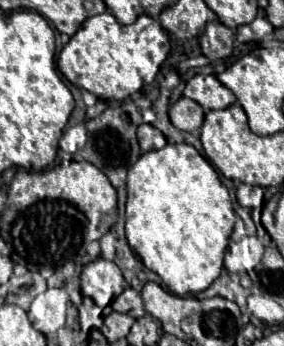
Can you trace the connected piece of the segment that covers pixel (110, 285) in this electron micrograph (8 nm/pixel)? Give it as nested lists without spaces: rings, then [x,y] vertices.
[[[103,257],[87,263],[81,271],[81,291],[91,297],[99,307],[107,307],[125,289],[121,269]]]

